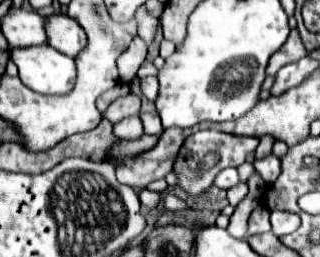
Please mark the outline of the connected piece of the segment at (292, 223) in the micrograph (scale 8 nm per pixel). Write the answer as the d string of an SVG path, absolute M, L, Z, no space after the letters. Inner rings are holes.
M274 210L270 214L270 222L272 222L272 232L282 238L286 234L292 234L298 226L300 226L300 216L298 214L292 214L292 212L280 212L280 210Z

